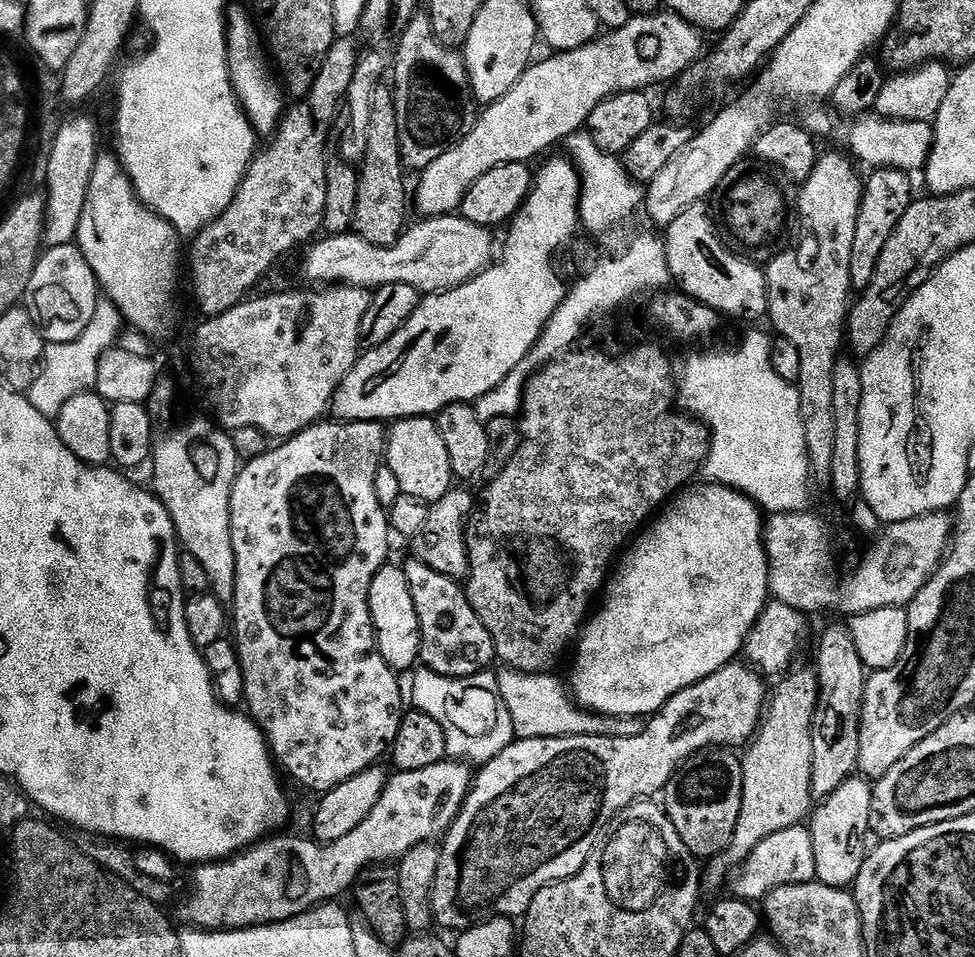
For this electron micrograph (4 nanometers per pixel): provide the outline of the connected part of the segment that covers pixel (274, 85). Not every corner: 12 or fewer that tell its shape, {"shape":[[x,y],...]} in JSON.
{"shape":[[231,5],[225,21],[231,86],[255,133],[285,112],[255,21]]}

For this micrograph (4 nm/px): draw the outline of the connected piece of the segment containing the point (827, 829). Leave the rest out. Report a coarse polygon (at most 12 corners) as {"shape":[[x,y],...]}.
{"shape":[[873,785],[815,805],[816,880],[851,889],[870,851]]}

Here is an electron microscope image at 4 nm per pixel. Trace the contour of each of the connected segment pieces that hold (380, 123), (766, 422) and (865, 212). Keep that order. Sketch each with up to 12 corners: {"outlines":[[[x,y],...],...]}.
{"outlines":[[[393,89],[373,92],[353,233],[390,246],[406,223]],[[773,337],[696,352],[678,404],[702,472],[765,513],[809,507],[800,394]],[[877,168],[850,250],[850,282],[872,284],[882,249],[914,199],[913,177]]]}

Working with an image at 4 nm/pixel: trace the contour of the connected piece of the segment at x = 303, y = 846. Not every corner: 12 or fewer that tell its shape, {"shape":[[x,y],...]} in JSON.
{"shape":[[389,775],[366,822],[276,834],[193,871],[183,923],[260,928],[339,901],[443,841],[473,779]]}

